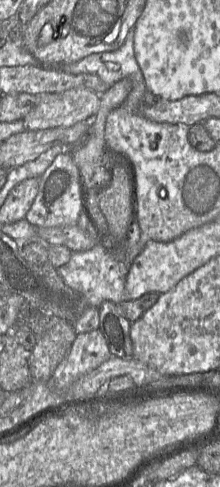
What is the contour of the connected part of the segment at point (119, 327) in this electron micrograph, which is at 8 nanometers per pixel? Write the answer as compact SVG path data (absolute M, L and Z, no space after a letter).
M104 301L99 307L99 330L103 334L112 356L134 358L130 337L131 322L121 313L119 304Z

